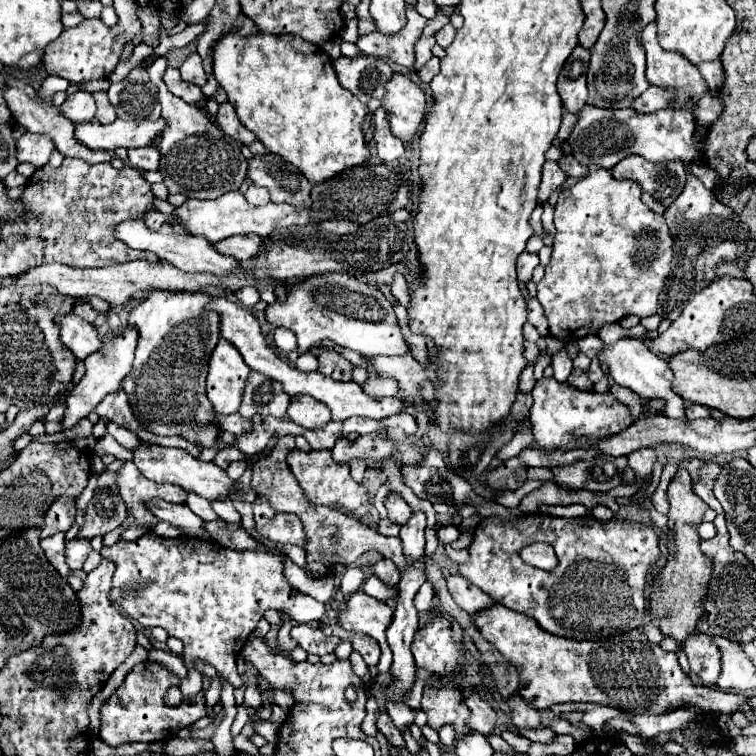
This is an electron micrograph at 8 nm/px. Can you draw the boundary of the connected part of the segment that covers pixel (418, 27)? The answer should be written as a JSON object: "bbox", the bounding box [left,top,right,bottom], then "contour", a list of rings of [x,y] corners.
{"bbox":[356,8,426,70],"contour":[[[406,8],[406,18],[406,28],[400,30],[400,34],[394,34],[394,36],[382,36],[382,34],[360,36],[356,40],[358,50],[362,54],[368,54],[368,56],[388,58],[398,66],[414,70],[414,44],[426,26],[426,18],[422,18],[415,8]]]}

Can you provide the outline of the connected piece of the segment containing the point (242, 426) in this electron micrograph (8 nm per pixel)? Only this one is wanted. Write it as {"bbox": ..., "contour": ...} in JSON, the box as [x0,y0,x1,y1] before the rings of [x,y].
{"bbox":[216,414,252,434],"contour":[[[216,414],[216,420],[220,422],[220,428],[230,432],[230,434],[246,434],[248,430],[252,430],[252,420],[246,420],[242,418],[240,414],[234,414],[234,416],[220,416]]]}

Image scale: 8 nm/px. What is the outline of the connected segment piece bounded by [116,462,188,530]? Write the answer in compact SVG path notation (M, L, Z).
M124 462L122 468L116 472L116 486L126 504L128 514L136 520L136 524L146 526L150 530L158 524L158 520L152 514L148 514L148 510L144 508L144 502L152 498L162 498L174 504L184 504L188 496L184 490L180 490L180 486L156 484L144 478L132 462Z

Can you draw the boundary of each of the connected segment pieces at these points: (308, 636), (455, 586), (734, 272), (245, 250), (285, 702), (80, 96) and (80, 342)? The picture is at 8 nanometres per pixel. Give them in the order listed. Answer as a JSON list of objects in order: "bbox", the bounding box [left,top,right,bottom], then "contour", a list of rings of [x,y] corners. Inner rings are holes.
[{"bbox":[290,624,340,656],"contour":[[[296,624],[290,634],[298,642],[298,646],[302,646],[308,654],[316,654],[316,656],[330,654],[340,644],[338,636],[326,636],[316,626],[300,626],[300,624]]]},{"bbox":[446,574,496,614],"contour":[[[458,574],[448,576],[446,582],[448,582],[448,590],[454,602],[468,614],[478,614],[486,610],[488,606],[496,604],[492,598],[488,598],[488,594],[484,594],[482,590],[476,590],[476,586],[472,586],[466,578],[460,578]]]},{"bbox":[718,262,744,278],"contour":[[[724,262],[718,266],[718,276],[740,276],[744,278],[744,270],[742,270],[742,264],[740,262]]]},{"bbox":[214,234,262,260],"contour":[[[246,234],[246,236],[232,236],[226,240],[220,240],[214,244],[214,248],[220,254],[232,256],[236,260],[244,260],[244,258],[252,258],[256,256],[256,250],[260,250],[260,242],[262,238],[256,234]]]},{"bbox":[274,690,294,712],"contour":[[[276,690],[274,692],[274,704],[278,704],[284,712],[288,712],[292,708],[292,704],[294,704],[294,698],[292,698],[292,694],[288,694],[284,690]]]},{"bbox":[60,90,96,122],"contour":[[[78,90],[66,98],[66,102],[60,106],[60,110],[72,122],[88,122],[88,120],[94,120],[96,102],[90,92]]]},{"bbox":[58,314,102,360],"contour":[[[76,314],[60,316],[58,318],[62,328],[62,342],[72,350],[76,360],[86,360],[90,354],[100,352],[102,340],[96,334],[96,328],[82,318],[76,318]]]}]

